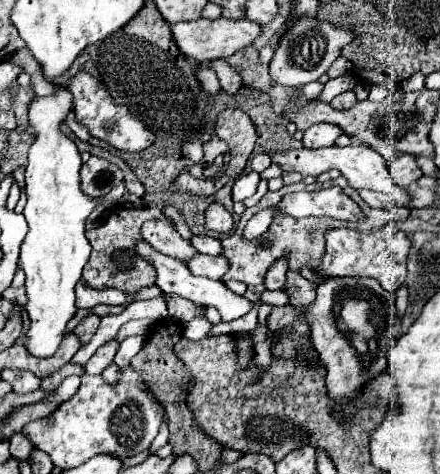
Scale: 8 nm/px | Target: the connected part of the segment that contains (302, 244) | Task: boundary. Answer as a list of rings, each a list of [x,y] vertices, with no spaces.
[[[297,182],[297,184],[291,184],[291,186],[283,186],[283,188],[277,190],[277,192],[267,192],[257,206],[247,208],[247,210],[241,214],[241,220],[239,220],[239,224],[233,228],[233,232],[221,240],[221,242],[223,242],[223,256],[231,262],[229,274],[223,278],[223,282],[227,282],[227,280],[233,278],[233,280],[239,280],[239,282],[245,282],[245,284],[251,284],[251,286],[265,284],[265,274],[267,274],[267,270],[269,270],[269,268],[273,266],[273,262],[275,262],[277,258],[281,258],[281,256],[287,256],[287,266],[289,266],[289,270],[293,270],[293,272],[301,272],[303,266],[307,266],[311,272],[315,272],[317,266],[321,264],[321,256],[325,254],[325,246],[311,246],[311,230],[317,230],[317,232],[325,234],[325,232],[329,232],[329,230],[343,227],[346,225],[345,222],[330,217],[309,217],[303,218],[303,220],[295,220],[295,218],[287,216],[287,214],[279,214],[274,218],[271,228],[269,228],[263,236],[259,236],[259,238],[255,238],[255,240],[245,240],[245,238],[243,238],[243,228],[245,228],[245,224],[249,222],[249,218],[251,218],[255,212],[277,204],[277,202],[281,200],[281,196],[285,196],[285,194],[289,194],[289,192],[297,192],[297,190],[319,190],[319,188],[323,188],[323,184],[309,184],[309,186],[307,186],[307,184],[303,184],[303,182]]]

